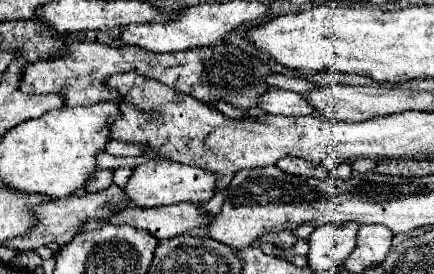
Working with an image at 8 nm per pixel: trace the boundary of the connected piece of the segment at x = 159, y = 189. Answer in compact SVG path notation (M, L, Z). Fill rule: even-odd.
M146 161L144 165L138 165L132 171L132 177L124 191L138 207L162 207L162 205L174 205L182 201L190 203L204 203L214 197L216 189L216 175L208 173L200 167L188 167L182 163L172 161Z

